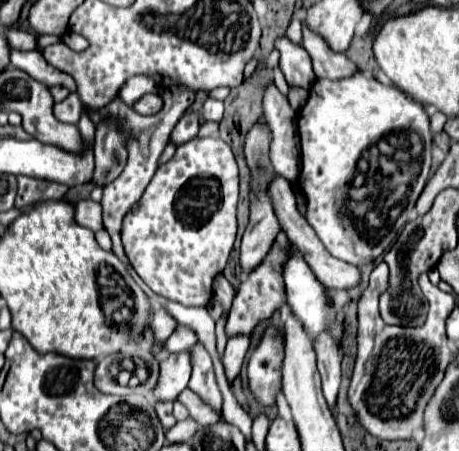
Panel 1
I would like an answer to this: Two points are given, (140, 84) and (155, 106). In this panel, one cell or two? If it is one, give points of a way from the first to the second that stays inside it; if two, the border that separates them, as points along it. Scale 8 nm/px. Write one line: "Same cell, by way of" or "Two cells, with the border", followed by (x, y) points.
Two cells, with the border (133, 106), (133, 103), (135, 101), (138, 101), (141, 97), (143, 97), (143, 95), (148, 95), (149, 93), (159, 91)

